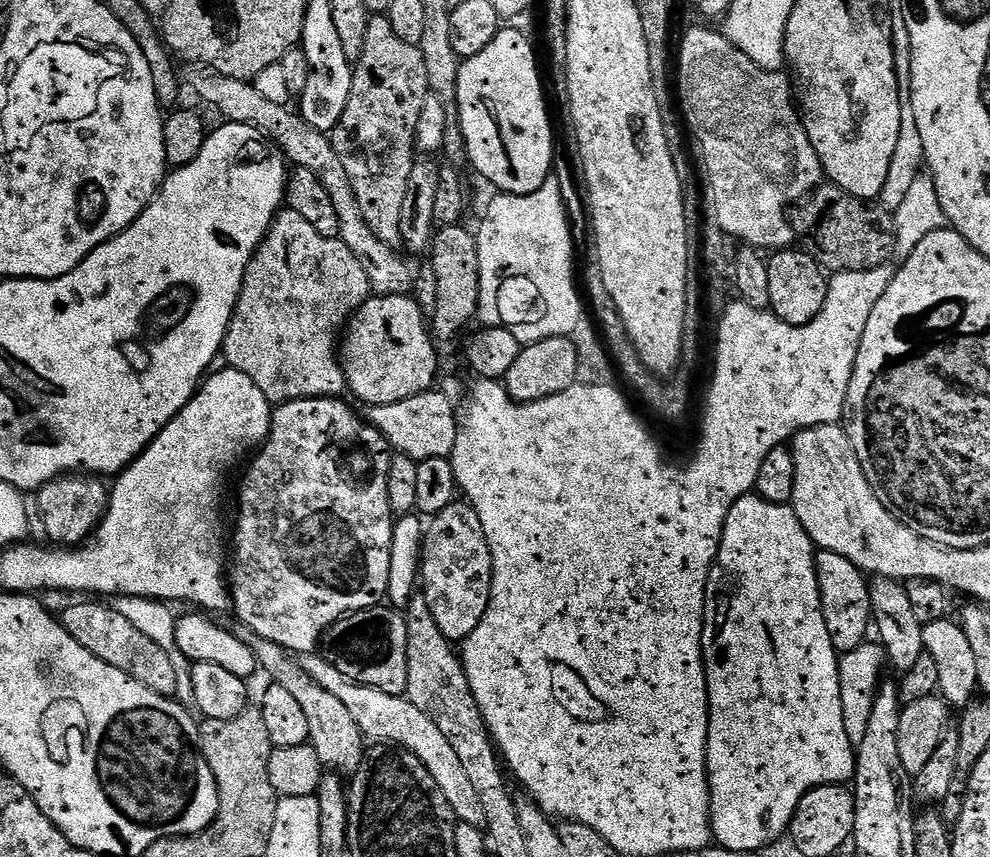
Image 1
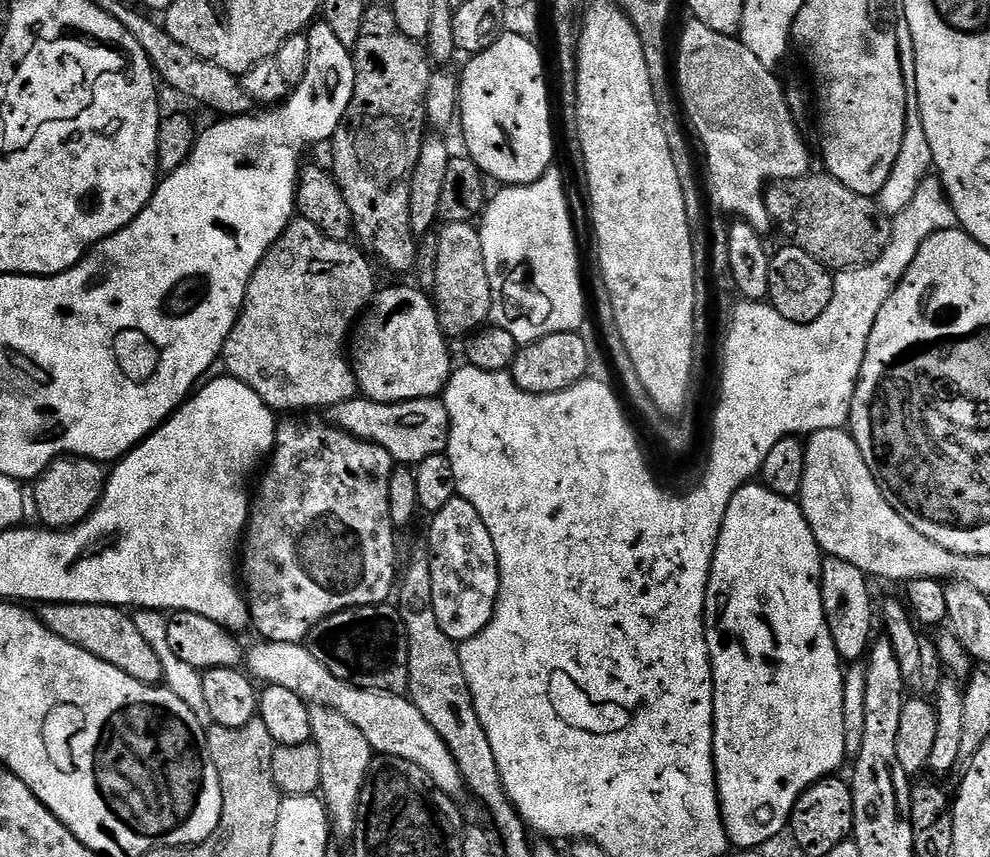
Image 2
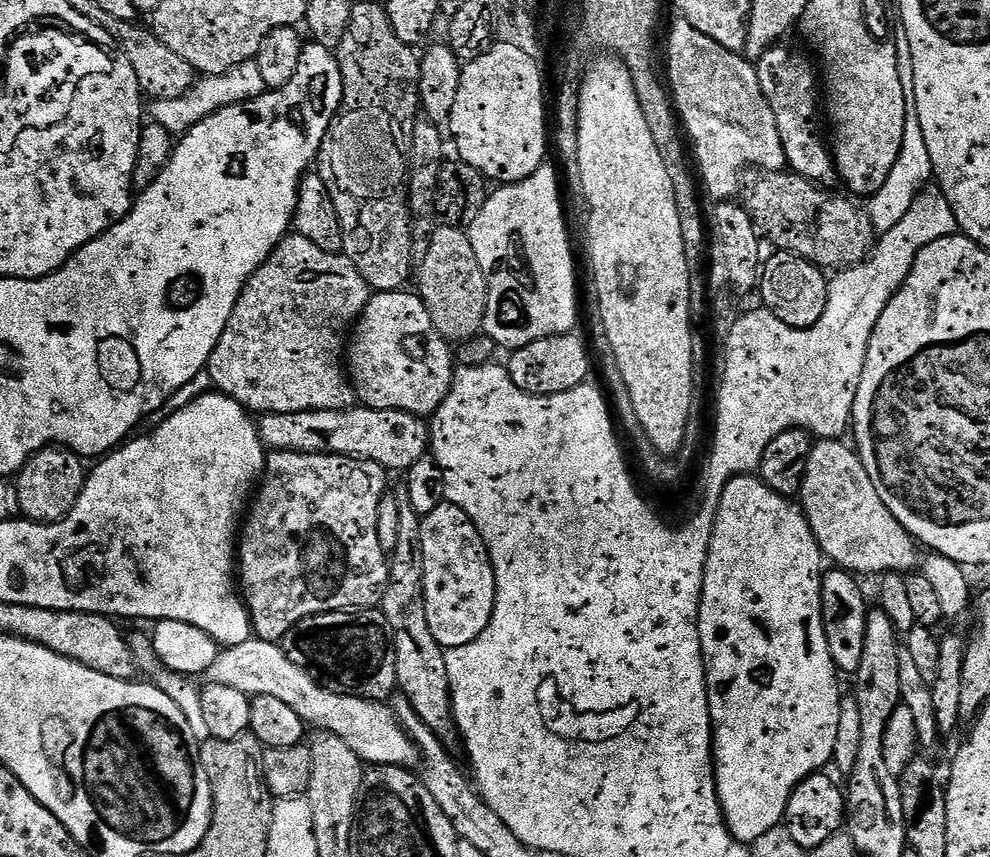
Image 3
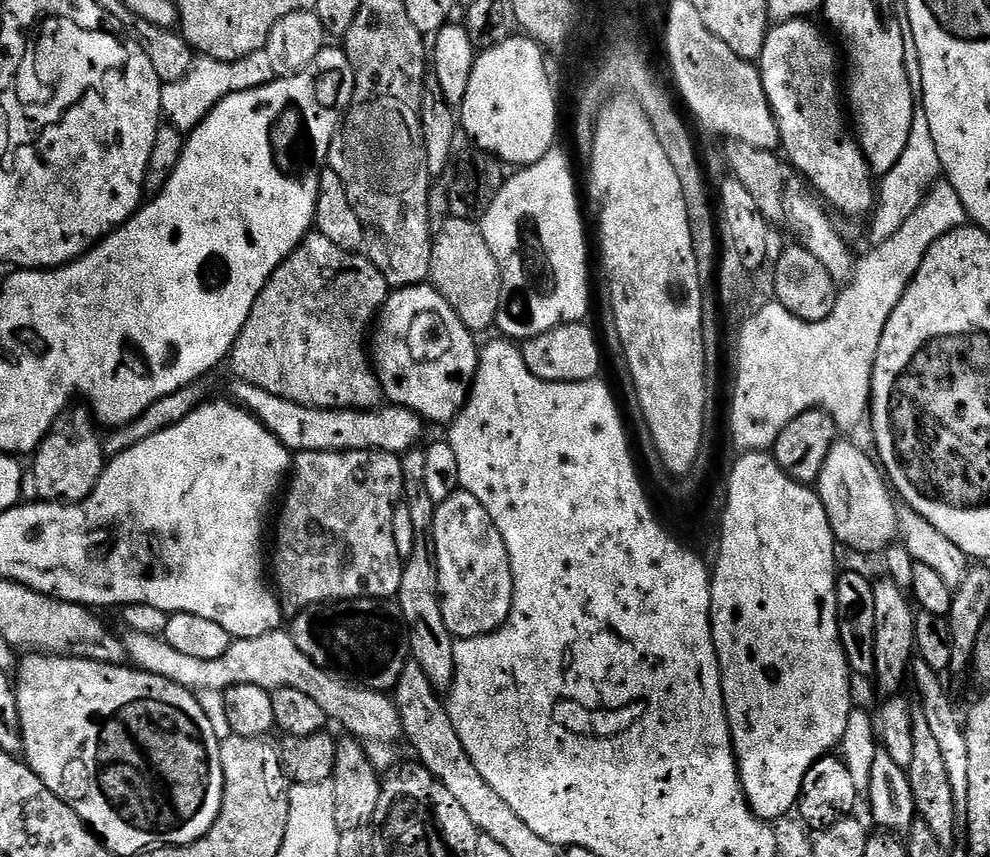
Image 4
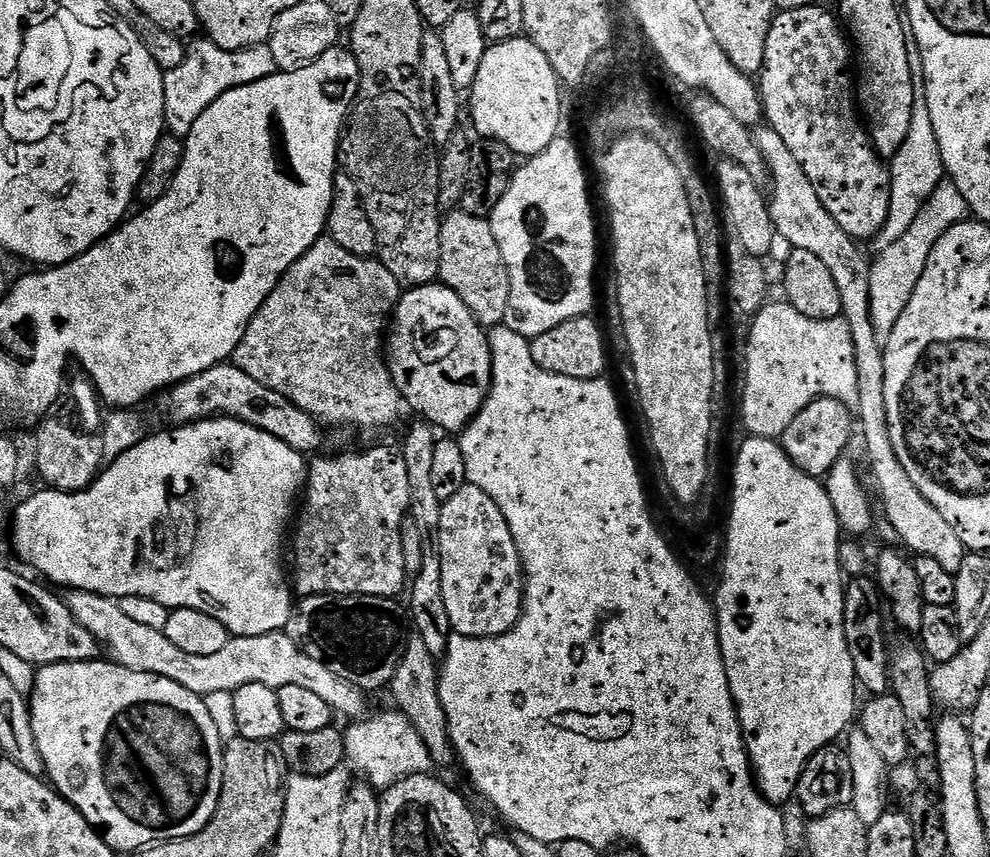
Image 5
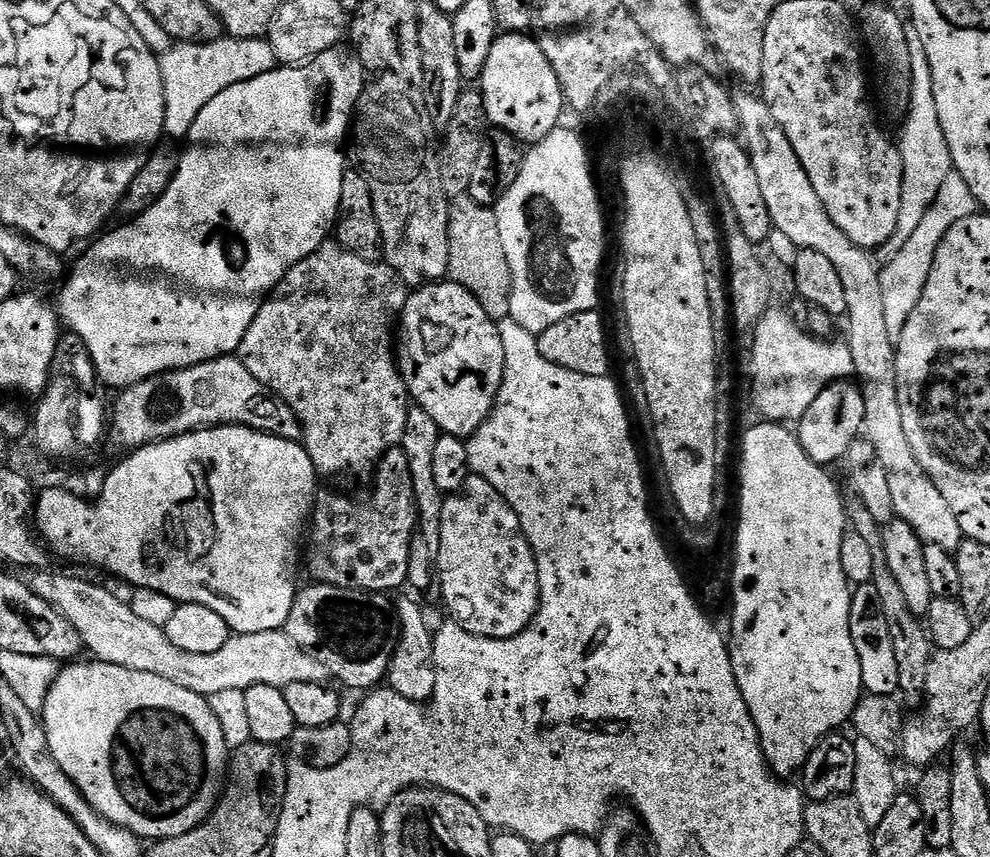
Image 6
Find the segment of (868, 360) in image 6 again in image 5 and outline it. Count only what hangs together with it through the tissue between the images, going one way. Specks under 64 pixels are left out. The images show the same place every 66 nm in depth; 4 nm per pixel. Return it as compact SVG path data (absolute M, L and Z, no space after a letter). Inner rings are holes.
M760 126L755 129L754 139L762 158L765 169L772 172L772 194L767 201L769 216L775 233L782 235L798 250L810 250L830 270L834 282L838 285L838 294L844 307L842 319L847 322L854 342L854 362L858 366L858 398L854 405L858 417L858 428L864 431L864 448L868 451L868 464L872 467L872 476L876 479L876 488L880 491L880 500L884 503L883 515L894 530L900 535L899 543L909 553L916 556L929 556L938 562L943 569L952 572L962 566L962 558L966 549L962 538L954 534L954 528L918 490L910 478L906 478L906 470L894 454L894 446L890 446L890 434L886 422L886 398L884 397L884 350L878 329L872 322L872 299L870 298L870 282L872 274L869 261L864 261L860 253L861 245L830 218L826 206L818 198L810 178L806 178L806 170L798 166L798 158L790 154L786 142L771 126Z

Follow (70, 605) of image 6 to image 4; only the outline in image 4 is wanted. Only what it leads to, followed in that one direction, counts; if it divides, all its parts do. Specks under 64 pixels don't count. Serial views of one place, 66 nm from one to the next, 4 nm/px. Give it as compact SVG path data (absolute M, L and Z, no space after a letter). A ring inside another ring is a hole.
M284 630L267 632L258 638L233 639L229 643L226 654L222 654L222 658L209 660L189 658L179 650L174 650L174 646L170 646L159 635L150 632L128 632L123 637L123 641L127 659L139 671L166 678L193 694L206 690L223 692L224 689L233 688L239 684L253 684L269 690L277 688L302 690L302 694L314 698L314 702L322 706L325 717L329 721L337 720L348 731L345 733L363 738L368 742L383 741L385 739L384 724L396 726L400 722L400 712L396 709L395 699L391 695L375 688L357 686L321 668L306 654L302 654L298 646L294 646L291 635Z

